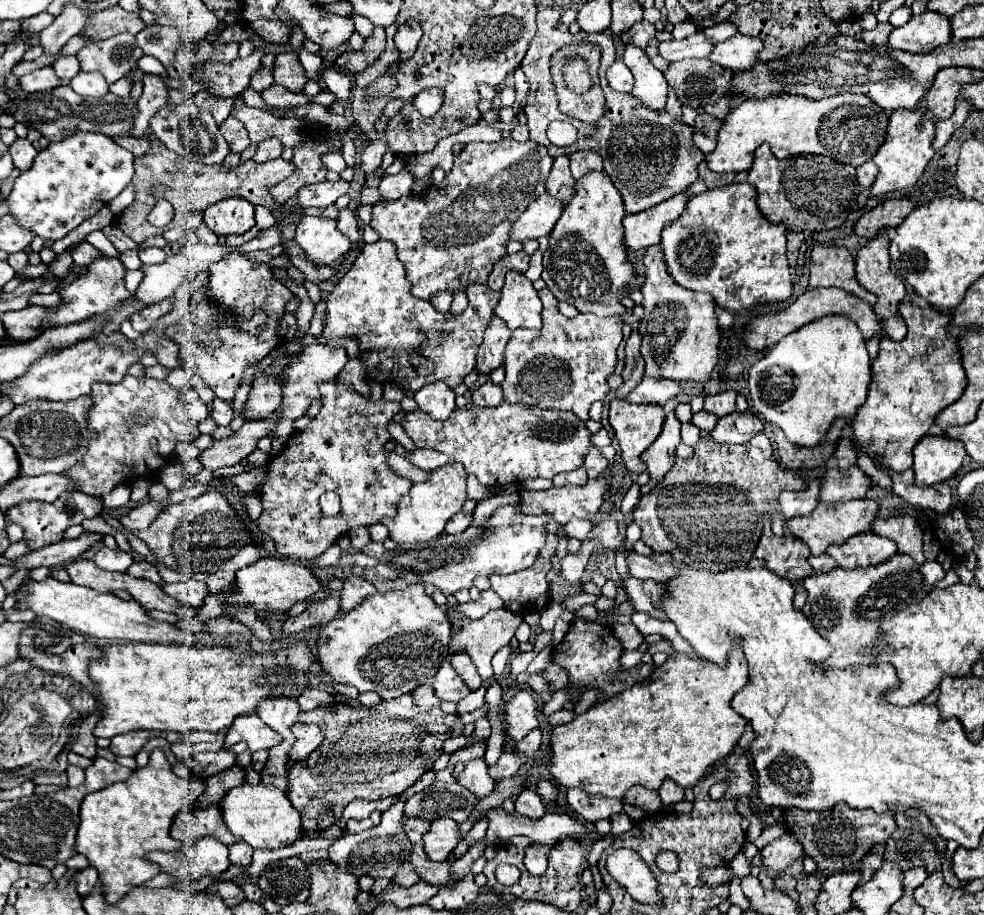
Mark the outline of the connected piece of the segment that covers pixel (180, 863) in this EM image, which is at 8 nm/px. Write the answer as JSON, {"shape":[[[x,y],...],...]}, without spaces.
{"shape":[[[201,838],[199,842],[185,846],[177,852],[149,852],[145,860],[157,864],[161,872],[181,880],[195,882],[203,876],[217,878],[229,868],[227,846],[215,838]]]}

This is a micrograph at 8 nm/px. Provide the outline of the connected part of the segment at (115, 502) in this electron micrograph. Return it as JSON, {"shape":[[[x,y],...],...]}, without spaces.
{"shape":[[[121,486],[121,488],[113,490],[113,492],[109,492],[107,496],[101,496],[101,502],[103,502],[105,508],[123,508],[129,502],[129,494],[131,494],[131,488]]]}

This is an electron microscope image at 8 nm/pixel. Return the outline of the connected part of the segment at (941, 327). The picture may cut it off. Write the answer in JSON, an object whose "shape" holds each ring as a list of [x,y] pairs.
{"shape":[[[903,302],[899,312],[909,328],[907,338],[901,342],[881,338],[879,356],[871,366],[873,378],[867,388],[867,400],[851,422],[855,450],[865,452],[871,460],[879,460],[893,472],[913,468],[913,446],[929,432],[935,416],[961,398],[967,384],[961,350],[951,334],[947,314],[909,302]]]}

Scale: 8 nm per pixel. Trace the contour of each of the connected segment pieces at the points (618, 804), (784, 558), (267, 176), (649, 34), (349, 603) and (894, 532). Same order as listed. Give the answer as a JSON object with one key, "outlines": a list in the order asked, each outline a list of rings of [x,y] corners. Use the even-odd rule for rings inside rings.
{"outlines":[[[[567,790],[569,806],[587,822],[597,822],[623,812],[623,802],[613,798],[597,798],[583,790]]],[[[769,514],[763,516],[763,534],[755,548],[755,558],[765,562],[765,568],[773,570],[773,574],[787,578],[795,586],[795,608],[801,612],[807,600],[807,590],[803,588],[803,580],[813,574],[807,558],[811,556],[805,542],[793,536],[775,536],[771,532]]],[[[153,140],[149,152],[145,156],[135,158],[135,176],[131,180],[133,190],[135,190],[135,200],[121,216],[117,216],[115,224],[135,244],[143,244],[147,238],[161,235],[165,230],[177,226],[183,214],[193,212],[193,210],[205,210],[207,206],[211,206],[211,204],[215,204],[219,200],[231,198],[231,196],[241,196],[241,198],[245,198],[245,200],[249,200],[253,204],[271,206],[273,200],[269,198],[269,188],[275,186],[277,182],[281,182],[281,178],[289,178],[289,174],[293,174],[293,164],[283,160],[283,158],[269,160],[265,164],[255,164],[251,160],[241,160],[237,168],[225,168],[223,164],[205,166],[205,164],[185,160],[179,154],[173,154],[171,150],[167,150],[163,142]],[[157,184],[165,186],[163,198],[167,202],[171,202],[173,208],[175,208],[175,218],[165,228],[155,228],[155,226],[151,226],[147,222],[147,214],[151,212],[151,208],[157,202],[157,198],[153,194],[153,186],[157,186]]],[[[641,20],[637,24],[633,24],[629,30],[621,32],[619,34],[619,40],[623,44],[633,44],[633,46],[639,46],[639,48],[645,48],[647,42],[655,36],[655,26],[647,20]]],[[[351,574],[349,578],[345,578],[343,590],[341,590],[341,610],[343,612],[353,610],[355,606],[359,606],[359,602],[363,602],[363,598],[375,592],[377,592],[375,586],[369,586],[369,582],[365,582],[361,576]]],[[[893,516],[885,520],[875,520],[873,532],[897,542],[901,554],[909,554],[917,564],[925,562],[923,556],[923,530],[919,522],[911,516]]]]}

